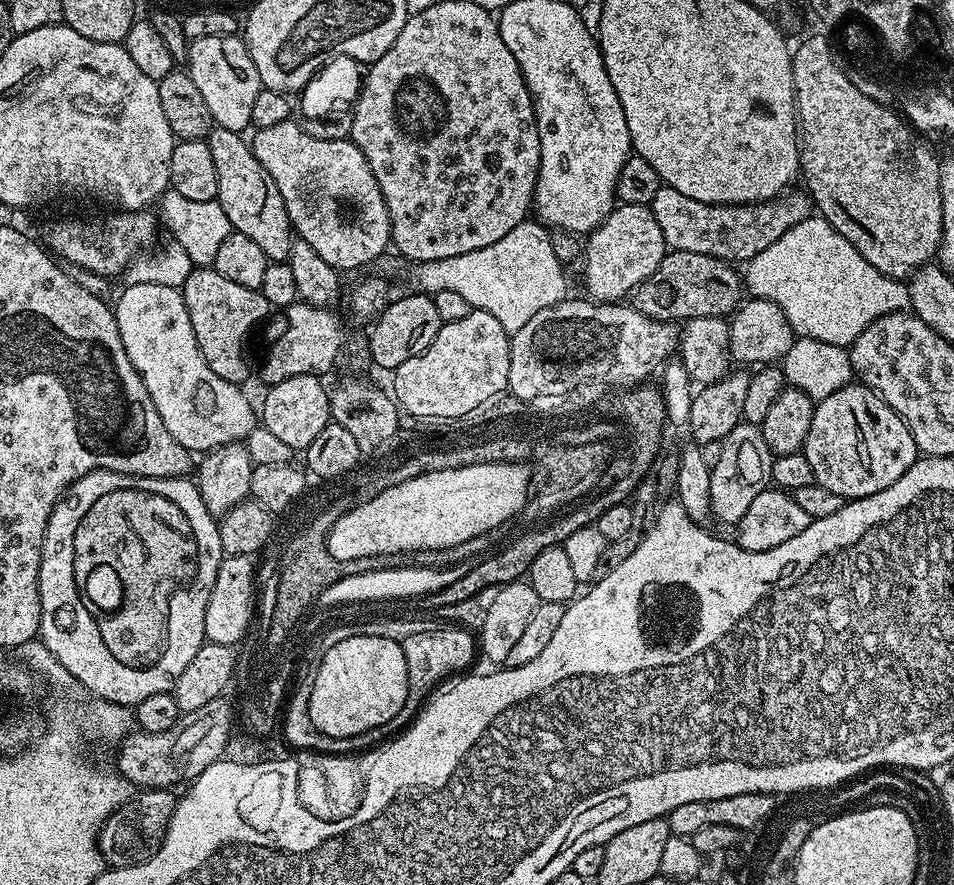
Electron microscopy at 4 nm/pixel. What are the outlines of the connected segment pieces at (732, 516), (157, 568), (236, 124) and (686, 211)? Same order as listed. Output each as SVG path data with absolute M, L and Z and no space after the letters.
M740 423L721 440L722 454L710 474L710 506L712 516L722 523L735 526L740 523L742 514L750 510L754 498L762 494L772 484L772 461L774 459L766 438L762 438L759 427Z
M97 468L96 471L86 474L82 478L78 478L73 484L69 484L67 493L61 496L56 504L55 510L50 514L50 522L46 526L46 538L42 542L42 562L40 563L39 639L44 641L45 646L50 650L50 654L54 654L54 658L58 658L58 662L62 666L66 666L66 670L70 670L70 674L74 674L74 678L87 692L91 692L94 696L100 696L104 700L125 706L135 706L138 702L142 702L142 698L150 698L150 694L172 692L175 689L177 678L182 674L182 670L186 670L186 666L190 666L190 661L193 660L194 654L198 654L198 650L206 642L204 639L204 631L206 630L206 602L210 602L210 590L214 588L214 578L218 576L218 566L224 557L217 517L212 516L210 510L206 510L206 502L202 502L202 494L191 479L182 476L175 476L174 478L127 476L121 472L107 472L106 470Z
M239 35L207 36L191 41L187 46L186 71L190 78L194 78L194 86L198 86L202 99L210 109L213 125L243 133L244 127L247 129L252 123L254 102L262 87L254 58L250 58L243 39Z
M662 186L658 194L654 194L651 202L652 213L654 218L658 218L658 227L662 229L662 238L665 245L674 251L696 251L698 254L710 255L716 259L727 262L747 262L752 260L766 246L778 242L786 230L798 226L808 216L813 215L814 205L812 197L807 191L788 190L783 194L775 196L772 200L763 200L757 204L707 204L698 202L695 198L686 198L686 194L678 194L678 190Z

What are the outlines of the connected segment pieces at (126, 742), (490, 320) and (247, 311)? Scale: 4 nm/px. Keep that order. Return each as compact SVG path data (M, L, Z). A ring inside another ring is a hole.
M221 698L206 702L193 712L181 715L179 725L172 730L162 730L162 734L150 734L139 730L124 737L119 745L120 757L115 767L119 775L128 781L129 785L140 790L150 788L175 789L175 784L187 785L197 780L215 760L225 755L224 747L228 744L228 735L232 732L234 708Z
M472 310L457 321L441 323L428 349L422 355L402 362L402 366L391 373L394 399L412 418L459 418L470 415L486 398L507 389L510 374L509 347L510 334L502 322L494 318L494 314Z
M193 267L182 287L186 310L190 314L190 326L194 326L194 338L198 338L198 350L206 358L206 366L226 378L226 382L243 385L248 376L248 360L244 357L244 343L259 320L270 313L270 305L259 288L238 286L230 278L222 278L213 267Z

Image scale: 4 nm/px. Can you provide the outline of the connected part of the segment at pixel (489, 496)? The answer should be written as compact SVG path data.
M498 461L493 464L466 465L456 469L424 473L409 480L398 482L382 490L376 497L361 500L349 507L334 522L327 535L327 550L336 559L350 560L366 555L394 554L395 551L441 551L458 546L472 538L495 533L499 524L504 524L515 512L523 513L530 500L528 483L532 472L527 463Z

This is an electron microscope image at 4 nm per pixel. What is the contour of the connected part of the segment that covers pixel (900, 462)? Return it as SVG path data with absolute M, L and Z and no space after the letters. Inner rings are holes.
M853 382L819 401L803 449L816 483L848 500L857 500L894 486L918 459L906 422L866 384Z

